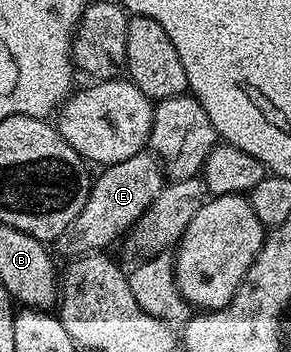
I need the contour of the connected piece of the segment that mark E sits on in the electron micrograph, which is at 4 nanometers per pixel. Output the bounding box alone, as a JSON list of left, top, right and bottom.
[53,149,165,257]

